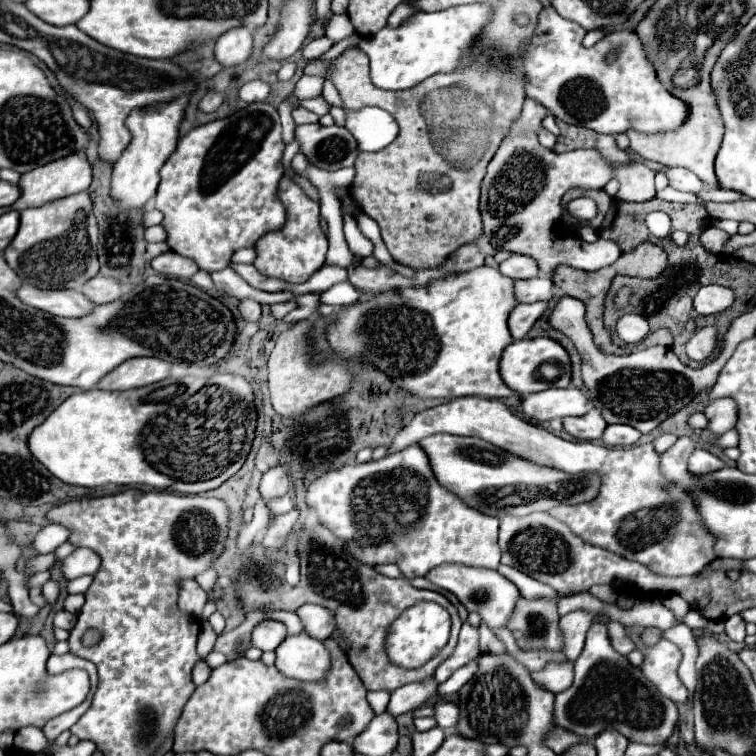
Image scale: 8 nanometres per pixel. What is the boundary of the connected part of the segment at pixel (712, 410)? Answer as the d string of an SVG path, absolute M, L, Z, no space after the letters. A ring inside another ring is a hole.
M717 398L705 408L705 414L709 418L709 430L715 434L725 434L737 422L737 404L731 398Z

